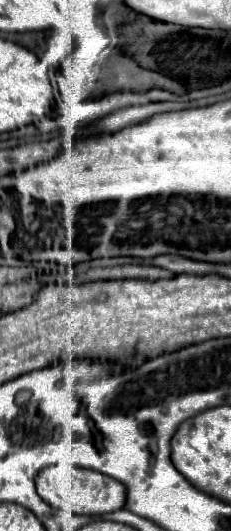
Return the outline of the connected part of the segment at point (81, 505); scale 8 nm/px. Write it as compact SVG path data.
M95 457L95 471L81 469L85 467L70 467L71 463L57 463L53 467L47 467L37 475L37 481L35 481L37 493L53 509L63 509L75 515L103 515L103 513L113 513L117 509L123 509L125 487L117 479L97 473L99 465L103 465L103 461Z

